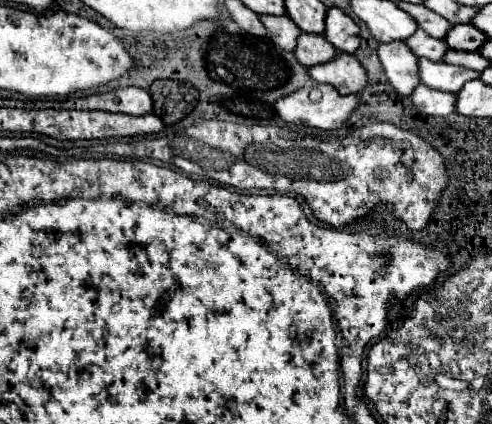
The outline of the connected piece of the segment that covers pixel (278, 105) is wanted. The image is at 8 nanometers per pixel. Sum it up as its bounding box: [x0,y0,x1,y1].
[272,84,358,130]

